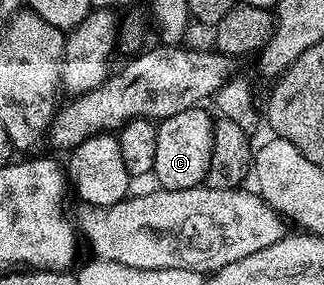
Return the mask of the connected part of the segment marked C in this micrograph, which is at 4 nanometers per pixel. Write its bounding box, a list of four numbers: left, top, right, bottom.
[152,106,214,190]

